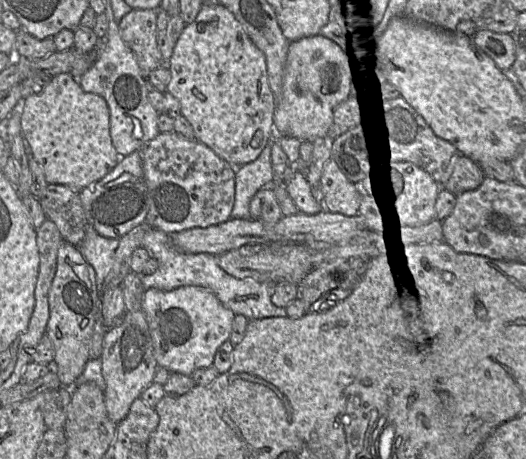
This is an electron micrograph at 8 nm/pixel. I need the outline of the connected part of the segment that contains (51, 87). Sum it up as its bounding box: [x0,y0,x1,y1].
[22,74,120,192]

